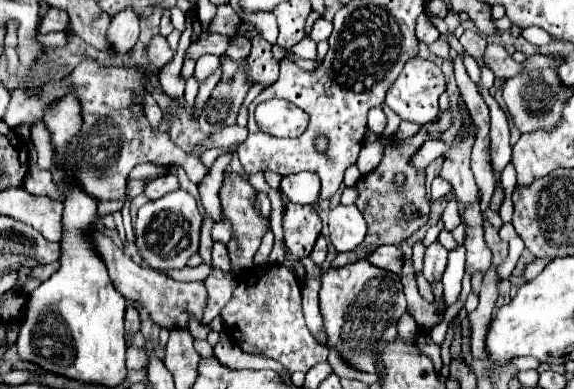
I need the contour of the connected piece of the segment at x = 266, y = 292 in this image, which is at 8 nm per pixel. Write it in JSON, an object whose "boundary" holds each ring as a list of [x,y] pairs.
{"boundary":[[[267,263],[241,271],[233,297],[221,309],[221,319],[229,333],[233,331],[233,339],[245,353],[263,353],[279,361],[291,373],[307,373],[315,363],[327,361],[327,347],[313,339],[303,319],[301,281],[285,265]]]}

